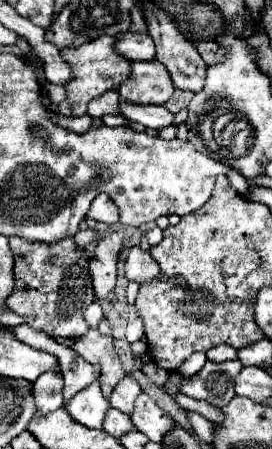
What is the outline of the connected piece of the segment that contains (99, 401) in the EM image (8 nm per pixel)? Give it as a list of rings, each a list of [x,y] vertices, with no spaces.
[[[96,379],[92,385],[84,387],[80,393],[76,393],[72,397],[72,401],[68,401],[64,405],[64,409],[68,411],[68,415],[84,425],[84,427],[90,427],[90,429],[100,429],[102,427],[102,421],[104,421],[104,415],[108,411],[108,399],[102,397],[102,391],[100,391],[100,381]]]

